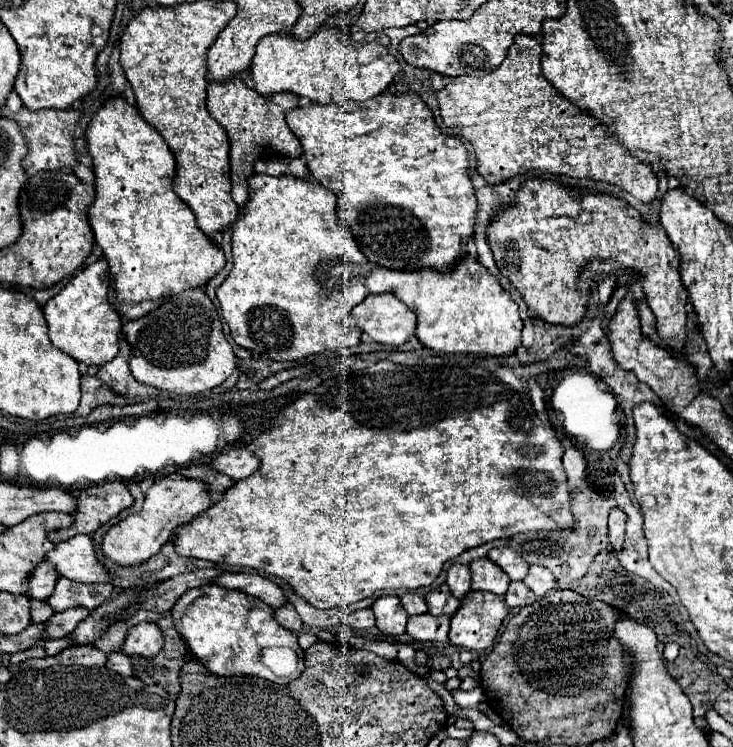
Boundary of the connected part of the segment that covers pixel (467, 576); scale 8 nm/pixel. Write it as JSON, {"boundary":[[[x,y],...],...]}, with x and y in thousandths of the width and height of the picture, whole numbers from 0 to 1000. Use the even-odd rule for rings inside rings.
{"boundary":[[[618,755],[610,766],[610,784],[615,787],[621,801],[634,801],[643,793],[643,766],[640,758]]]}

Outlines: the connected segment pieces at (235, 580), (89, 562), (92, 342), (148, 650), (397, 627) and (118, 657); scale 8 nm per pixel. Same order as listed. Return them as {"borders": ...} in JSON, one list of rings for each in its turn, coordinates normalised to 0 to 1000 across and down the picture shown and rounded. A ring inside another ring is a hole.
{"borders":[[[[307,766],[293,776],[293,782],[307,784],[307,787],[318,787],[318,790],[332,790],[332,793],[359,803],[370,814],[383,814],[386,809],[392,809],[392,801],[389,801],[386,790],[375,779],[370,779],[367,774],[359,774],[353,768],[315,768],[315,766]]],[[[105,715],[97,723],[78,728],[64,750],[75,755],[80,771],[105,779],[151,779],[154,771],[149,763],[132,750],[132,739],[124,718]]],[[[132,348],[124,356],[113,359],[102,372],[91,378],[91,383],[70,399],[61,410],[61,428],[67,434],[67,452],[75,466],[94,474],[105,485],[116,485],[119,490],[141,490],[154,482],[162,471],[162,444],[165,444],[165,423],[149,407],[149,353],[146,348]]],[[[192,833],[176,843],[173,857],[168,862],[168,873],[176,878],[190,876],[206,881],[222,867],[222,857],[222,846],[211,833]]],[[[520,798],[506,811],[514,827],[514,841],[531,851],[547,851],[555,835],[555,819],[550,817],[542,798]]],[[[151,873],[151,876],[146,878],[143,892],[146,892],[149,897],[165,902],[165,905],[181,905],[181,900],[179,900],[179,886],[176,886],[176,881],[173,881],[168,873]]]]}

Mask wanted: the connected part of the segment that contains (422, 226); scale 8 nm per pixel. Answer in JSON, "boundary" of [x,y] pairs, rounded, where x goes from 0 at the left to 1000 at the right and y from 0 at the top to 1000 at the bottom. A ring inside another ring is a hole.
{"boundary":[[[558,123],[555,126],[517,126],[517,129],[509,129],[509,131],[498,134],[498,137],[468,137],[468,139],[446,139],[446,142],[422,139],[422,142],[408,142],[408,145],[392,150],[389,161],[392,161],[394,171],[397,171],[397,177],[411,190],[416,220],[419,220],[422,230],[430,236],[430,241],[438,249],[452,252],[457,257],[457,262],[460,262],[460,286],[465,292],[465,297],[471,303],[476,303],[479,313],[484,316],[492,337],[501,343],[503,351],[509,351],[514,356],[533,359],[533,361],[569,361],[569,359],[610,361],[629,345],[637,321],[645,319],[648,278],[651,278],[648,254],[645,254],[645,246],[643,246],[640,230],[637,230],[640,209],[637,209],[637,201],[634,201],[634,195],[632,195],[632,190],[626,185],[610,182],[593,166],[591,150],[583,145],[583,139],[569,126],[558,126]]]}

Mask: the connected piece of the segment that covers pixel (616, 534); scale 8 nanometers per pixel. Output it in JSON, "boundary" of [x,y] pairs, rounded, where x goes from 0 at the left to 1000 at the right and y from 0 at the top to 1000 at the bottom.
{"boundary":[[[836,680],[834,688],[831,688],[831,720],[834,720],[834,728],[836,728],[839,739],[844,739],[847,728],[850,728],[853,699],[855,699],[853,685],[847,680]]]}

